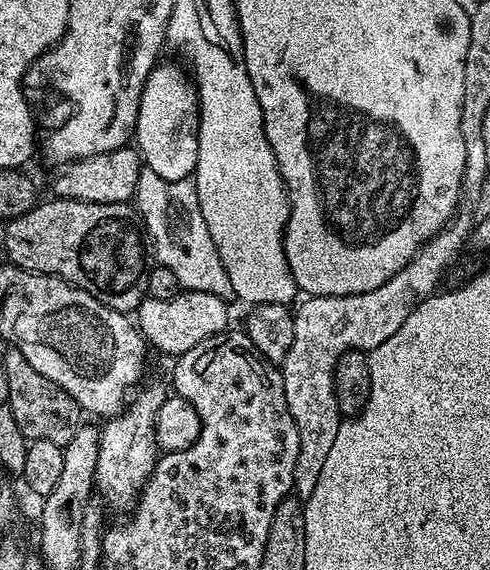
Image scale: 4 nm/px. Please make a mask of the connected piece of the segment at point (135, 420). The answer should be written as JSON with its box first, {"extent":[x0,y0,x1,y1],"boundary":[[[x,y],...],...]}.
{"extent":[95,380,169,509],"boundary":[[[159,380],[146,384],[144,383],[134,393],[135,401],[133,396],[123,411],[104,419],[99,428],[95,487],[98,495],[112,509],[113,507],[130,509],[134,505],[143,483],[155,469],[156,459],[160,455],[159,448],[155,445],[155,419],[157,410],[161,410],[161,402],[165,402],[168,398],[169,388]]]}

